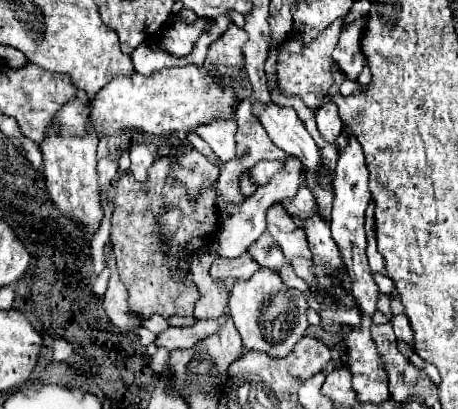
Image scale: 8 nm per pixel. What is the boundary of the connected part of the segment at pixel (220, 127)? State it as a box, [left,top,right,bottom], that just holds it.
[194,107,236,164]

